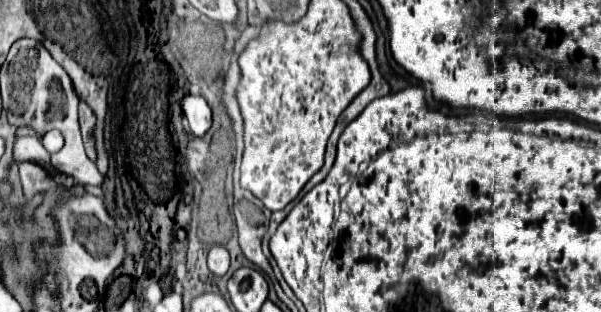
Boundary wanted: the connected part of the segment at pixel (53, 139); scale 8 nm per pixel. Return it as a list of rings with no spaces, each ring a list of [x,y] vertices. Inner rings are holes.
[[[53,130],[53,132],[47,132],[45,136],[43,136],[43,146],[47,148],[47,152],[59,152],[61,150],[61,146],[63,146],[63,136],[57,132],[57,130]]]

